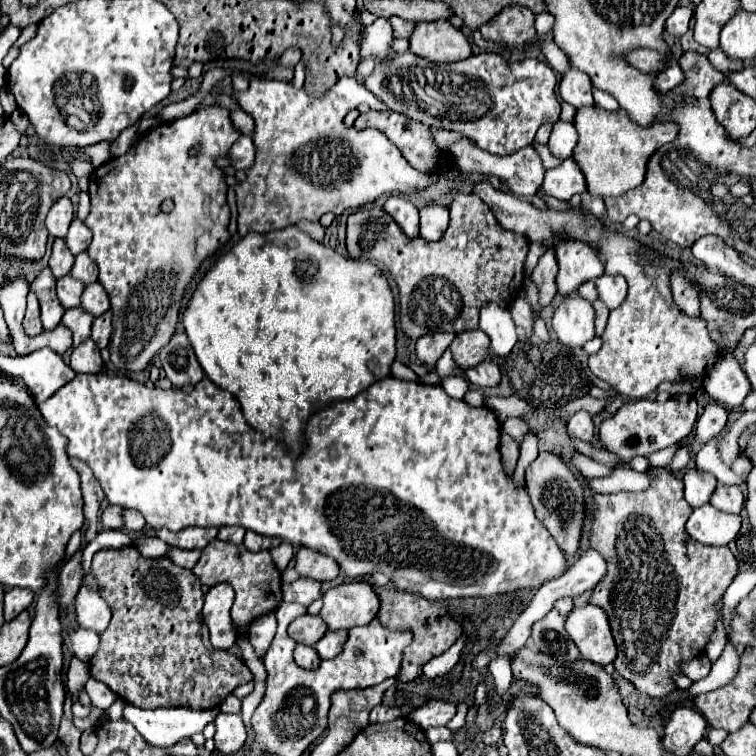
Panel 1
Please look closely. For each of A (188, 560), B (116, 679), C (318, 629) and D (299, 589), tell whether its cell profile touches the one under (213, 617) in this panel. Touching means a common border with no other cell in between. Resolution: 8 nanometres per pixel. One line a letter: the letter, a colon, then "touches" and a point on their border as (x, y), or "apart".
A: apart
B: touches (201, 614)
C: apart
D: apart

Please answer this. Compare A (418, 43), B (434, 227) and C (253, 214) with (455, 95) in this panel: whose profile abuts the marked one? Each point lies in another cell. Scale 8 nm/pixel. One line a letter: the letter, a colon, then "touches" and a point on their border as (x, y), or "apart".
A: touches (435, 61)
B: apart
C: touches (373, 95)

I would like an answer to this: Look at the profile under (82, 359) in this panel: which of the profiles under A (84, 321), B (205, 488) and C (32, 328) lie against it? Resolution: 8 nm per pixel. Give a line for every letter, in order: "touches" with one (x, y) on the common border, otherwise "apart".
A: touches (82, 342)
B: touches (89, 373)
C: apart

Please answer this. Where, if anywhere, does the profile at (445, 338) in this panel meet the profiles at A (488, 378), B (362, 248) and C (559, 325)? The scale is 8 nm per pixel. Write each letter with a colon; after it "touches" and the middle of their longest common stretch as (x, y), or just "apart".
A: apart
B: touches (436, 332)
C: apart

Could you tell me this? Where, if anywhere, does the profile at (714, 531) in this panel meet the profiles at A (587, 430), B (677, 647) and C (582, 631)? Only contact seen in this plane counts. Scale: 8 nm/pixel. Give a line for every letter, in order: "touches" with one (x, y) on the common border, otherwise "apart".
A: apart
B: touches (694, 539)
C: apart

